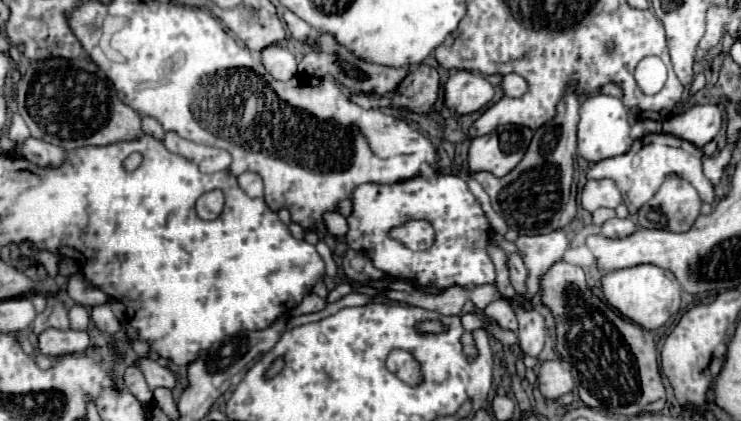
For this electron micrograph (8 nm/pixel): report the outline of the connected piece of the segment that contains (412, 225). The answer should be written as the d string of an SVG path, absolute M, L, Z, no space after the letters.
M409 219L409 221L393 227L389 231L389 235L413 251L429 249L435 239L435 231L433 231L431 223L425 219Z

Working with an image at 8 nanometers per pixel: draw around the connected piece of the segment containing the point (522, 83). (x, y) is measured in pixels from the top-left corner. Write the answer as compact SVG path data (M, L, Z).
M511 73L511 75L505 75L505 77L503 77L501 87L503 87L503 93L505 93L507 97L521 97L521 95L527 91L527 81L525 81L523 77Z

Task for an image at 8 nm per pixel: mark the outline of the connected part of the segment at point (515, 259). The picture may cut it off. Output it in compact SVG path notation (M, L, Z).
M509 255L509 271L511 271L511 283L517 291L517 295L525 295L525 281L527 281L527 269L519 255Z

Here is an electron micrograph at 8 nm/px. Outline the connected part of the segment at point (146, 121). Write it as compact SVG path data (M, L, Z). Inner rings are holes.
M141 117L141 129L143 129L143 133L147 133L147 135L153 135L155 139L163 139L163 127L161 127L161 123L157 121L157 119L153 119L153 117Z

